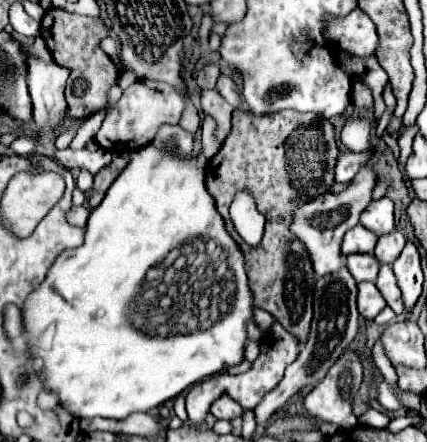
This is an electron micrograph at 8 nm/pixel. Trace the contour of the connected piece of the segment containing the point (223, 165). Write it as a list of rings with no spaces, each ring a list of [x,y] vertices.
[[[235,110],[231,134],[223,142],[215,158],[211,158],[207,164],[207,188],[211,196],[215,198],[217,210],[225,220],[227,232],[233,238],[235,238],[235,226],[229,218],[229,206],[237,190],[247,188],[257,198],[259,212],[267,216],[265,234],[259,246],[253,248],[245,244],[243,240],[237,240],[237,242],[245,254],[245,268],[247,268],[251,290],[255,294],[255,306],[271,312],[285,330],[297,336],[301,346],[307,342],[307,336],[309,336],[309,326],[311,326],[311,316],[313,316],[313,280],[311,278],[317,278],[317,276],[311,266],[311,256],[307,254],[307,248],[303,246],[303,242],[299,242],[291,234],[291,218],[295,210],[299,208],[299,204],[309,202],[311,198],[319,198],[319,194],[331,192],[335,184],[337,154],[339,154],[339,146],[335,140],[335,128],[327,118],[319,118],[315,114],[299,114],[297,110],[283,110],[277,114],[265,114],[265,116],[251,116],[245,110]]]

